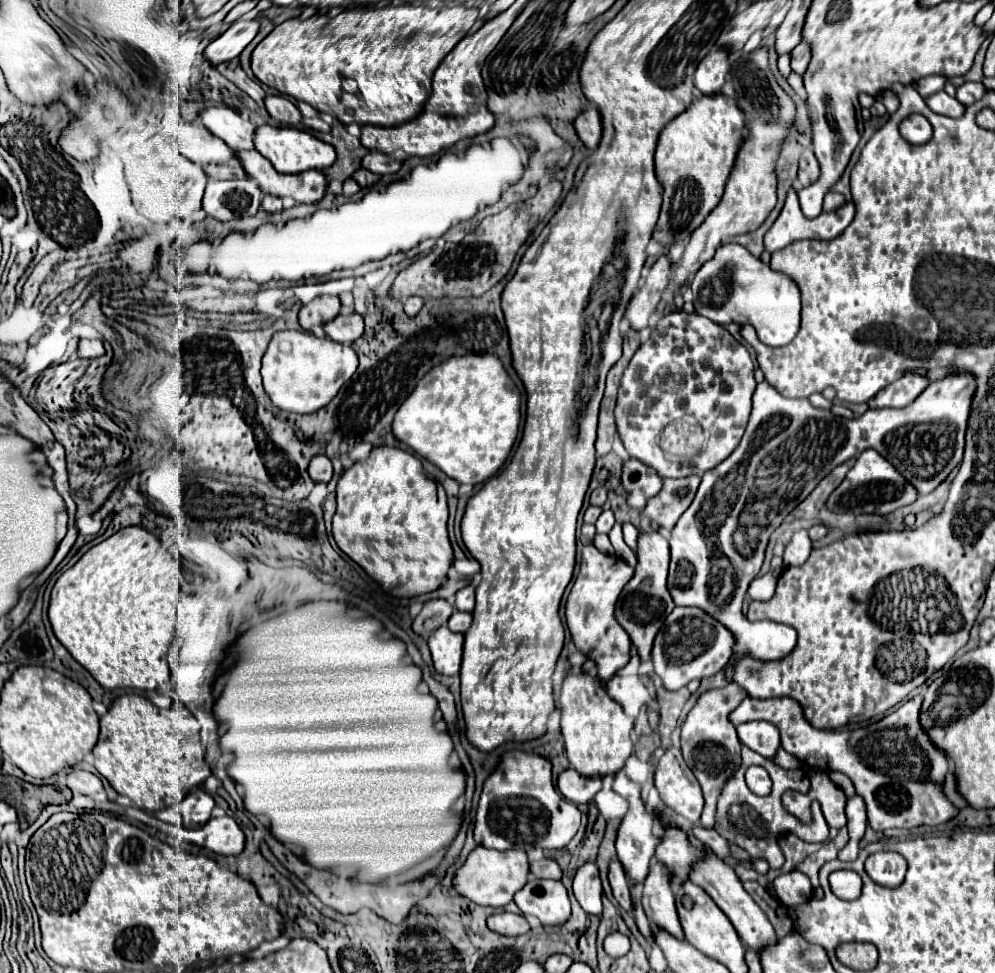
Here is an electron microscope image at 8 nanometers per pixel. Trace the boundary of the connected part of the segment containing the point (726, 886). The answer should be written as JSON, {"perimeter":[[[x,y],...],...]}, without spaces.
{"perimeter":[[[708,855],[706,861],[700,861],[700,863],[696,863],[692,867],[690,879],[698,887],[702,887],[710,895],[710,899],[724,911],[724,915],[730,919],[730,923],[734,925],[734,929],[738,931],[738,935],[740,935],[740,939],[744,941],[746,947],[750,947],[756,953],[760,953],[762,949],[778,943],[778,937],[776,937],[776,931],[774,931],[772,923],[764,915],[764,911],[754,903],[754,899],[744,891],[740,879],[736,877],[736,873],[734,873],[732,867],[728,867],[726,863],[722,863],[718,857]]]}

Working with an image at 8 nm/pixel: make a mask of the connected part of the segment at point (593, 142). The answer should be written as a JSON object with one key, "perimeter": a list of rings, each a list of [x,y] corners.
{"perimeter":[[[590,107],[584,113],[580,113],[576,117],[576,121],[574,121],[574,129],[576,129],[576,135],[580,137],[580,141],[586,145],[586,149],[588,151],[594,151],[598,147],[600,133],[602,133],[598,109],[596,107]]]}

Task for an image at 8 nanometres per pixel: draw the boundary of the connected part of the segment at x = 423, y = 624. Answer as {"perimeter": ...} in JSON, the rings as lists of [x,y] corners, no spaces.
{"perimeter":[[[444,599],[428,601],[428,603],[424,603],[418,617],[412,621],[412,631],[416,635],[426,637],[428,633],[432,633],[440,625],[444,625],[452,613],[454,613],[454,607],[448,601],[444,601]]]}

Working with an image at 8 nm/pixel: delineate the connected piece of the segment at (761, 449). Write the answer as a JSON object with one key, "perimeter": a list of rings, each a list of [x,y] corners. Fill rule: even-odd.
{"perimeter":[[[954,369],[944,379],[932,381],[922,391],[922,395],[904,409],[868,409],[862,417],[844,419],[834,415],[832,411],[812,407],[808,399],[786,399],[772,385],[762,381],[752,395],[750,421],[738,449],[734,449],[734,453],[726,461],[704,473],[690,509],[682,513],[678,525],[674,525],[672,529],[668,589],[674,597],[674,603],[700,607],[722,625],[726,625],[736,637],[736,657],[740,657],[742,653],[764,661],[786,657],[796,645],[796,631],[788,625],[784,627],[782,623],[772,623],[769,620],[750,623],[742,613],[746,589],[762,567],[764,549],[770,533],[800,501],[810,495],[810,491],[836,465],[860,455],[868,447],[886,457],[898,469],[898,473],[902,473],[902,477],[906,477],[906,481],[910,481],[914,489],[918,489],[918,495],[932,493],[962,461],[970,401],[974,399],[974,385],[976,381],[972,373],[960,373],[960,369]],[[794,437],[798,445],[790,457],[790,443],[794,443]]]}

